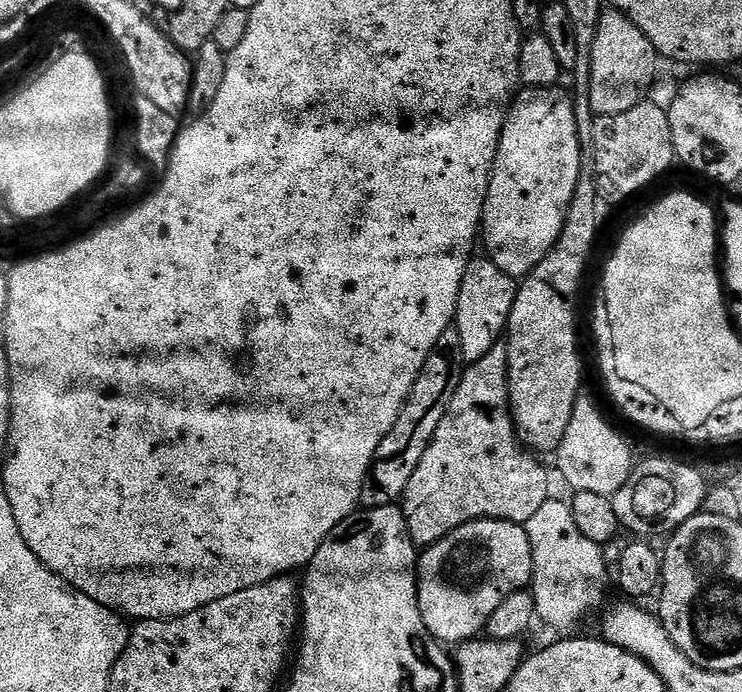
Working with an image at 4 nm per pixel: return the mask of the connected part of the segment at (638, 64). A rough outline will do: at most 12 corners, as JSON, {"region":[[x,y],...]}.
{"region":[[604,10],[587,77],[593,113],[641,103],[658,53],[627,12]]}

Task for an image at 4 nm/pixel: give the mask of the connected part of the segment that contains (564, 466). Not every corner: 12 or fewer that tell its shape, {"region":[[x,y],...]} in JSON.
{"region":[[587,394],[554,453],[572,490],[609,498],[634,467]]}

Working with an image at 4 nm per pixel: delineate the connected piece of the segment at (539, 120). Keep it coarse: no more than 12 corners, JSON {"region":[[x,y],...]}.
{"region":[[560,86],[509,107],[482,221],[513,278],[558,242],[580,128]]}

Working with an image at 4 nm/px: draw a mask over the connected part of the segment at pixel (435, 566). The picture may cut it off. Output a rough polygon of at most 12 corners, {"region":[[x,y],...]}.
{"region":[[472,520],[418,560],[428,635],[459,646],[532,582],[527,527]]}

